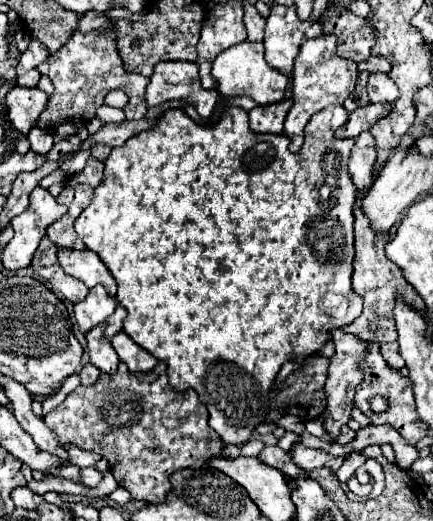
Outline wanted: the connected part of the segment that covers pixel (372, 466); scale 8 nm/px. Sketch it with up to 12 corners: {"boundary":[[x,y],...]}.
{"boundary":[[367,458],[363,469],[375,480],[368,498],[375,498],[385,487],[382,467],[376,460]]}

